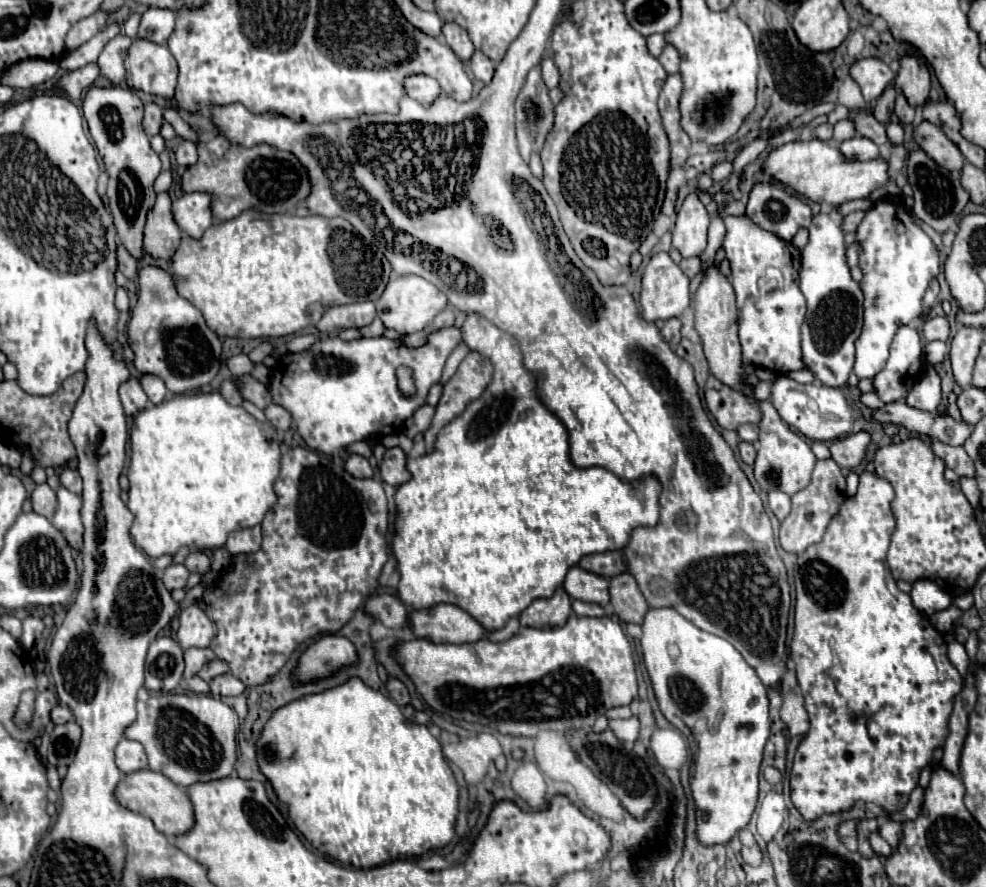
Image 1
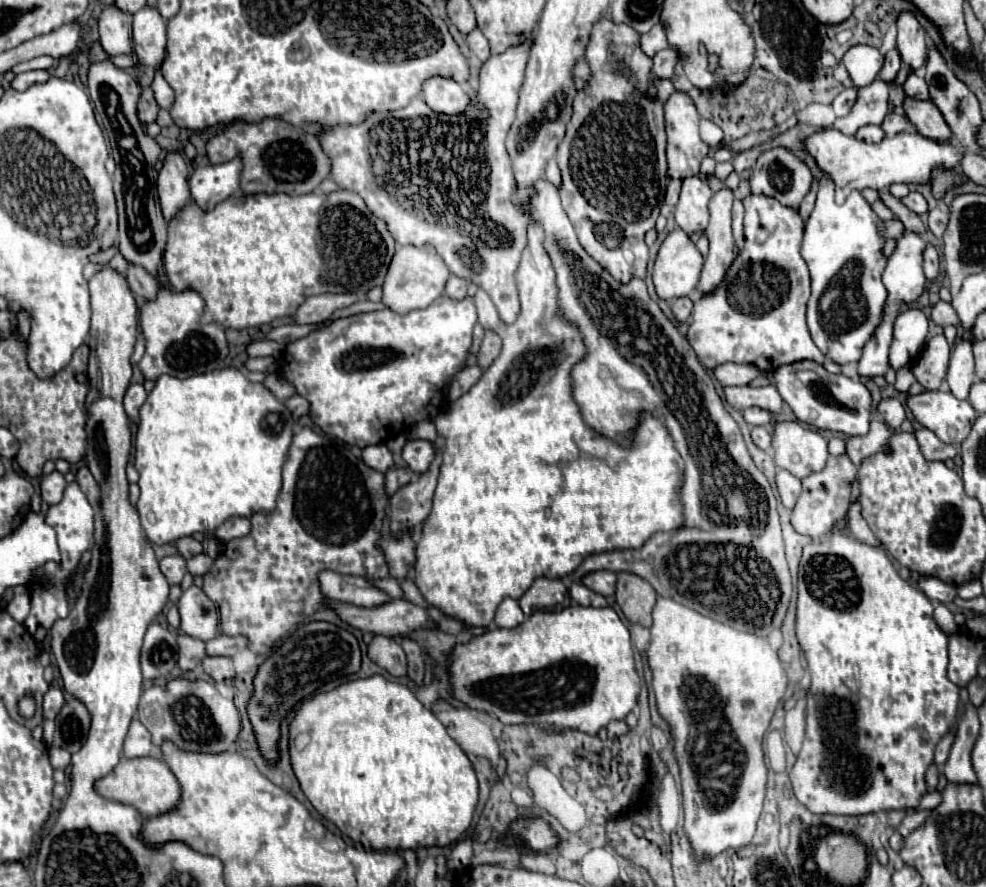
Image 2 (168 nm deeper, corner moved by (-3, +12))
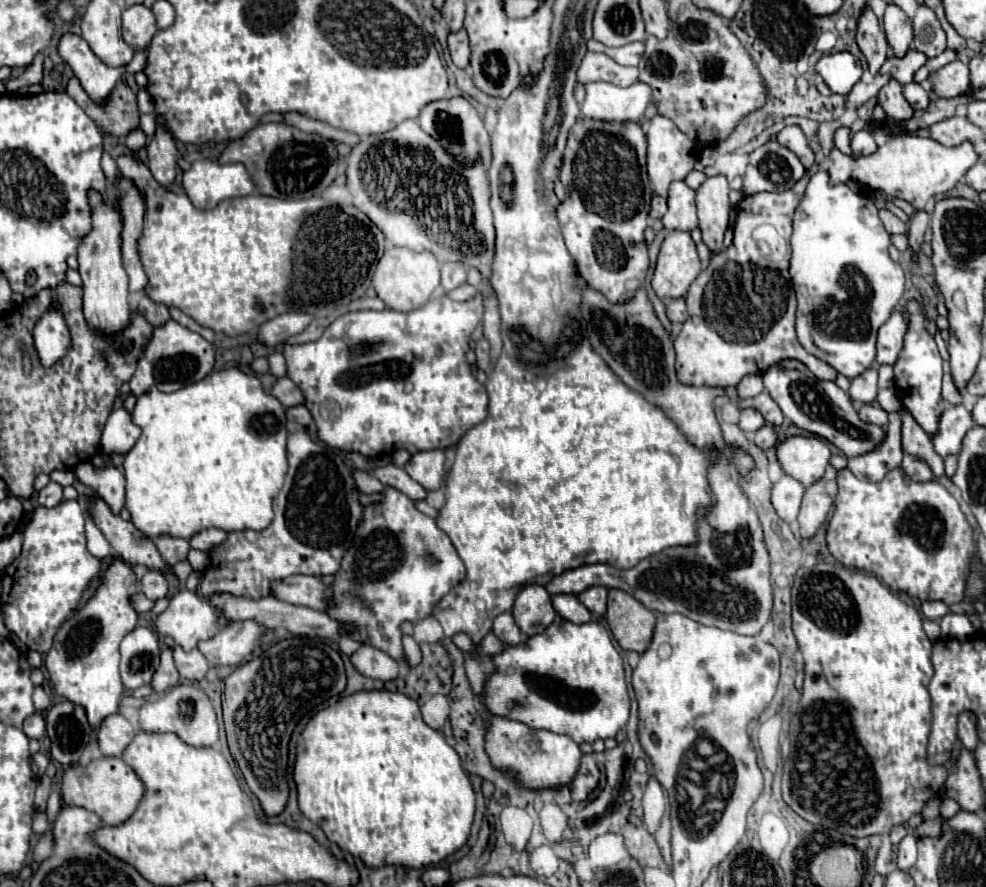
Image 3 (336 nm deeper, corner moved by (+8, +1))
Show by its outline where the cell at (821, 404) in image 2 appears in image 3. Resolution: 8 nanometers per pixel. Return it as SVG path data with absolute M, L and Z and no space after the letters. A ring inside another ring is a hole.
M780 361L772 365L764 375L764 387L782 409L784 417L792 419L796 427L820 435L834 443L846 457L858 457L874 451L886 437L886 431L878 425L864 423L852 407L852 399L834 381L816 379L800 361Z

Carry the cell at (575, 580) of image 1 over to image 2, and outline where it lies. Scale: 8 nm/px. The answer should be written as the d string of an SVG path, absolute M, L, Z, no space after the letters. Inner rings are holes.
M597 570L597 572L589 572L581 578L581 582L591 588L597 594L603 596L611 596L615 594L615 582L617 582L617 574L609 572L609 570Z

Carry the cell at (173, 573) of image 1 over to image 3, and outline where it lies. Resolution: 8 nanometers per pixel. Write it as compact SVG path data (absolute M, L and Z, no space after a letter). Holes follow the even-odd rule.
M150 569L146 571L146 575L142 577L140 581L140 587L142 587L142 593L156 601L156 599L162 599L166 597L168 593L168 581L166 581L166 575L162 571L156 571L156 569Z

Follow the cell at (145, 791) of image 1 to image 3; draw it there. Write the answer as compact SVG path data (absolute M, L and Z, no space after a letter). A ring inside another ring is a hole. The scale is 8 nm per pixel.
M100 757L92 759L86 767L68 767L62 777L64 803L84 807L96 813L104 825L124 823L138 807L142 793L144 793L142 781L136 777L134 769L130 769L130 765L126 765L120 757Z

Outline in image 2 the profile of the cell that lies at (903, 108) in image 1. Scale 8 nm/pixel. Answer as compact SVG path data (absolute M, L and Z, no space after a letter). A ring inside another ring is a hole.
M911 72L903 84L903 90L905 90L905 96L909 98L915 98L915 100L929 100L929 94L927 94L927 82L923 78L919 78L915 72Z

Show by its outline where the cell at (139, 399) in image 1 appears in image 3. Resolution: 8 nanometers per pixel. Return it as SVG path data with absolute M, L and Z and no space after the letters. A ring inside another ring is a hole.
M124 407L114 409L102 433L102 451L108 455L112 453L126 455L134 447L138 437L140 437L140 429L132 423L130 413L126 413Z

